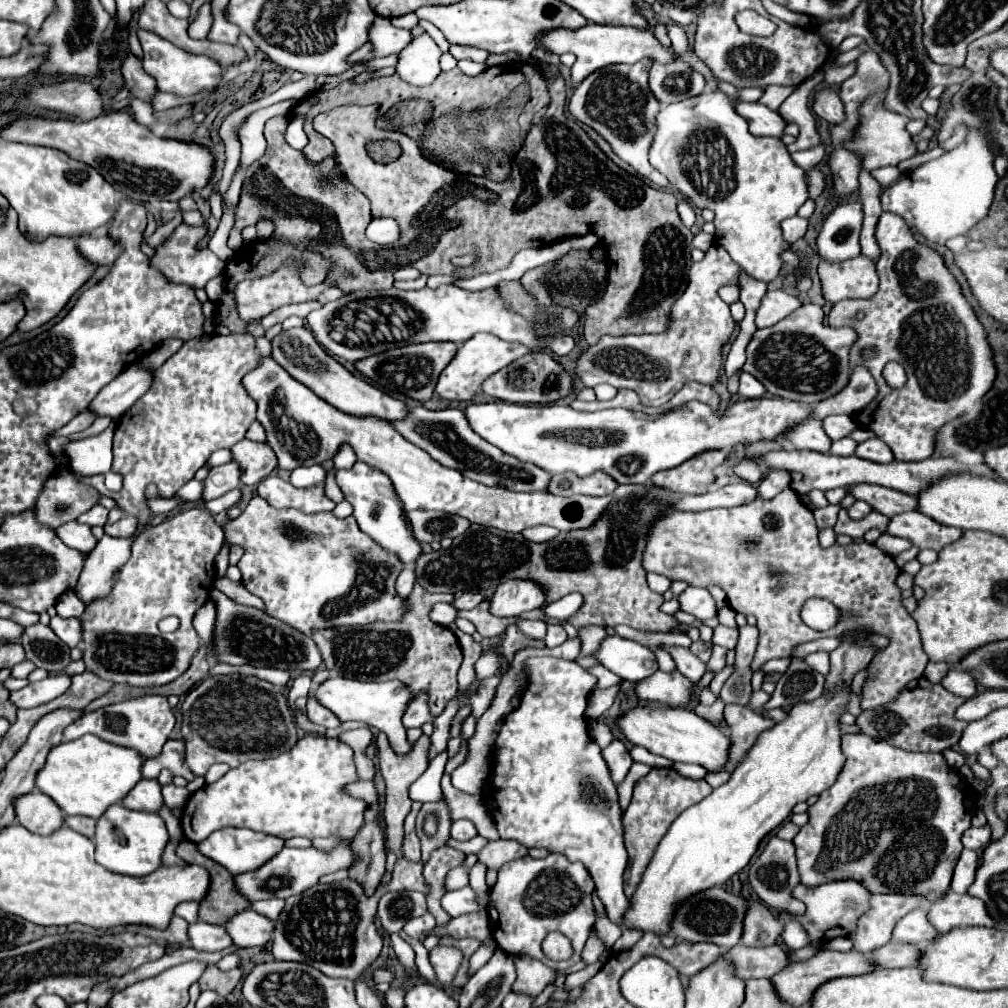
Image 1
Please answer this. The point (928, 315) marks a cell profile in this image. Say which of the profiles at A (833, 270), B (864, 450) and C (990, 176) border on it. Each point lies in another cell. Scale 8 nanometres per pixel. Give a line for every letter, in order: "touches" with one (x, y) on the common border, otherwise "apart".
A: touches (868, 297)
B: touches (886, 444)
C: touches (900, 217)

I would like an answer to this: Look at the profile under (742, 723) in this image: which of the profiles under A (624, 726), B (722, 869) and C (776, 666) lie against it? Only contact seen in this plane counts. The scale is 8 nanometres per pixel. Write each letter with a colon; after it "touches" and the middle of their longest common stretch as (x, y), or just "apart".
A: touches (729, 746)
B: touches (752, 745)
C: apart

